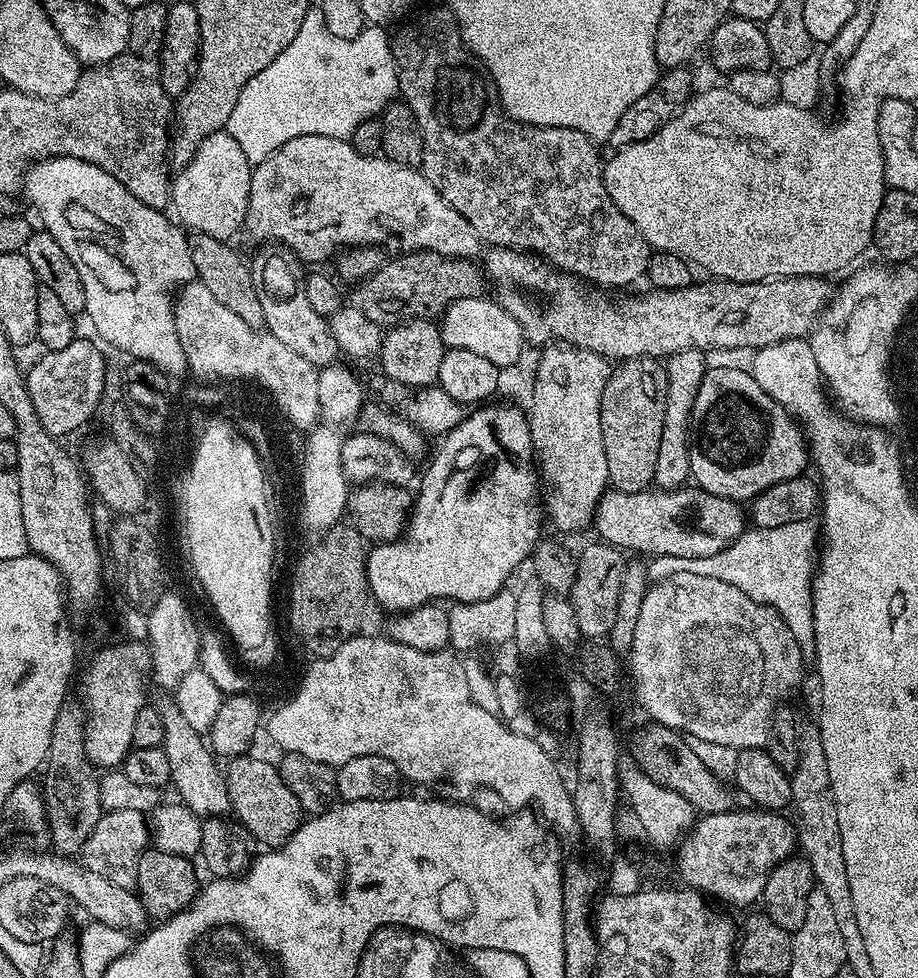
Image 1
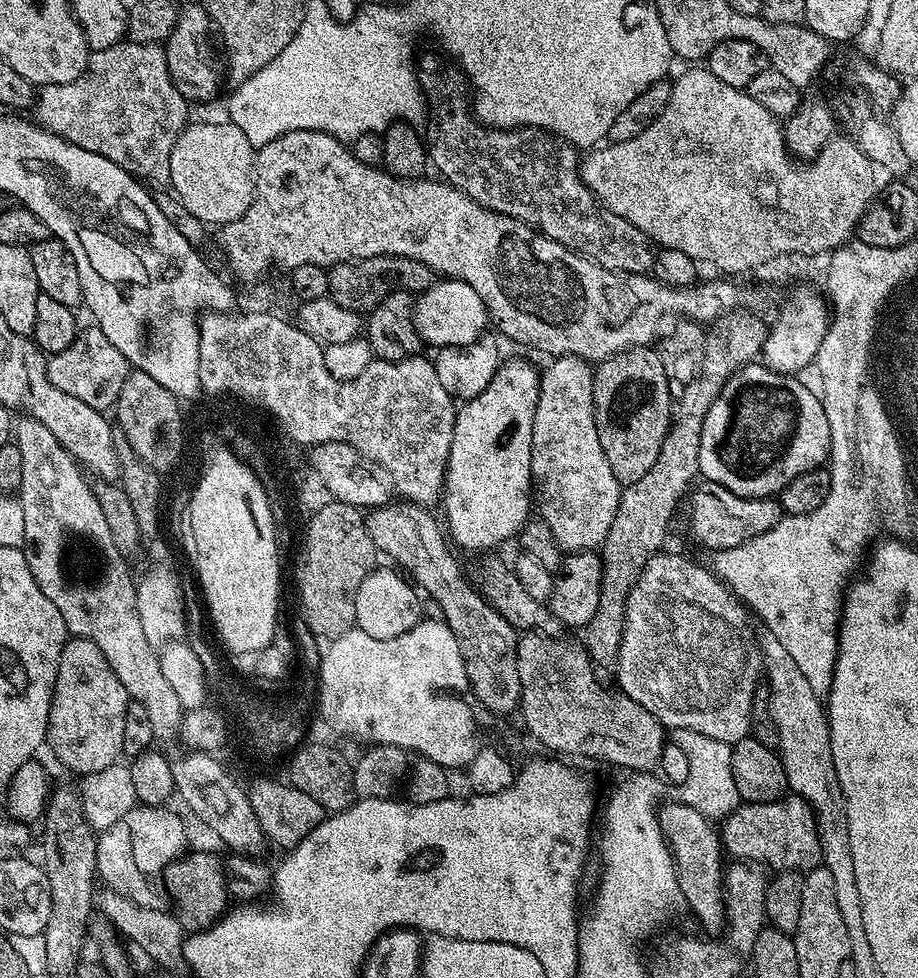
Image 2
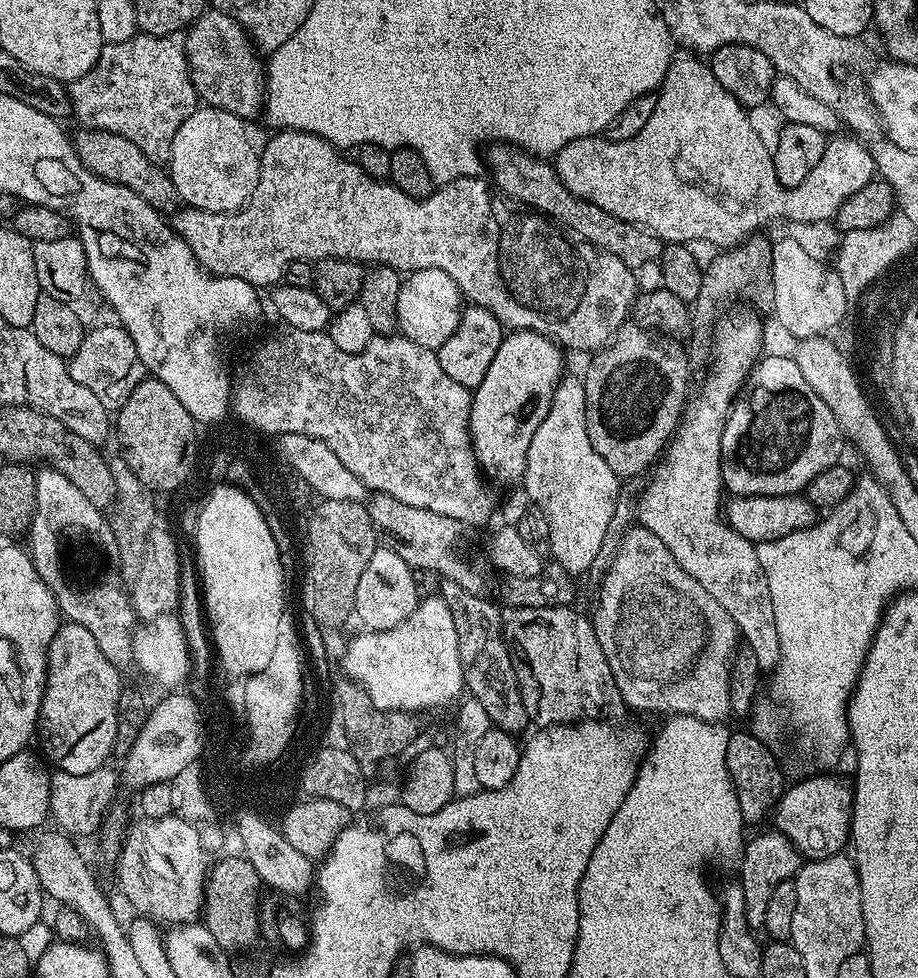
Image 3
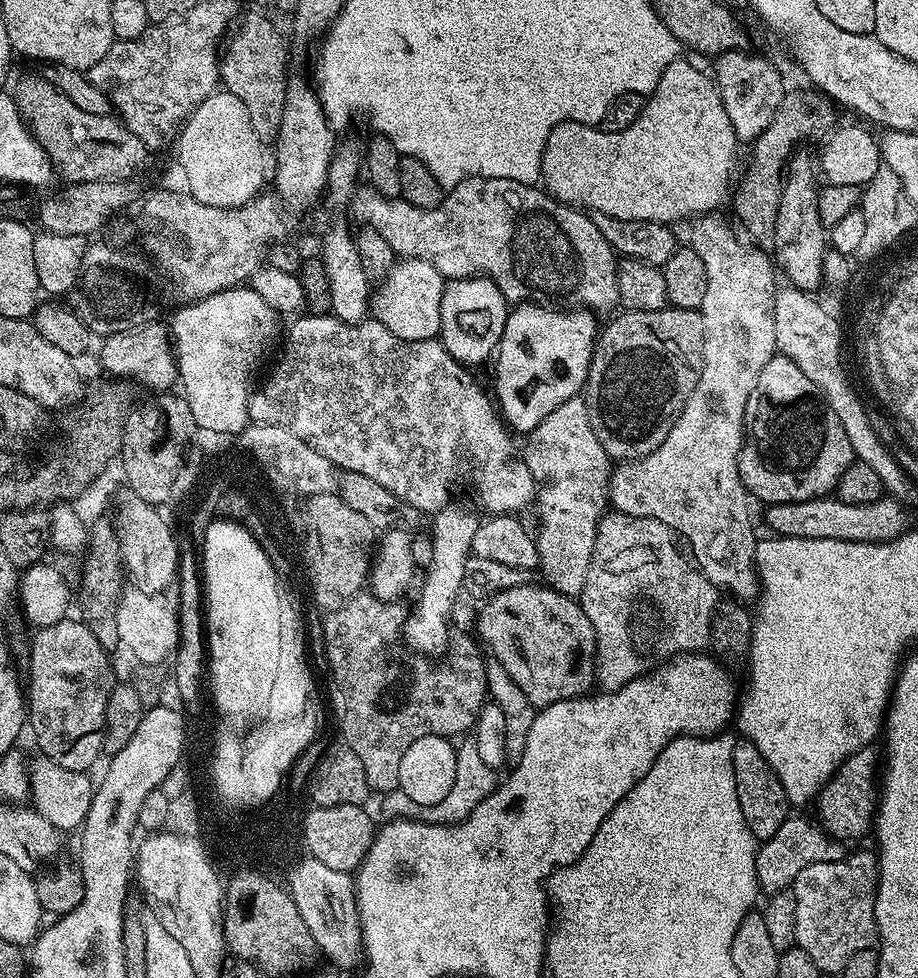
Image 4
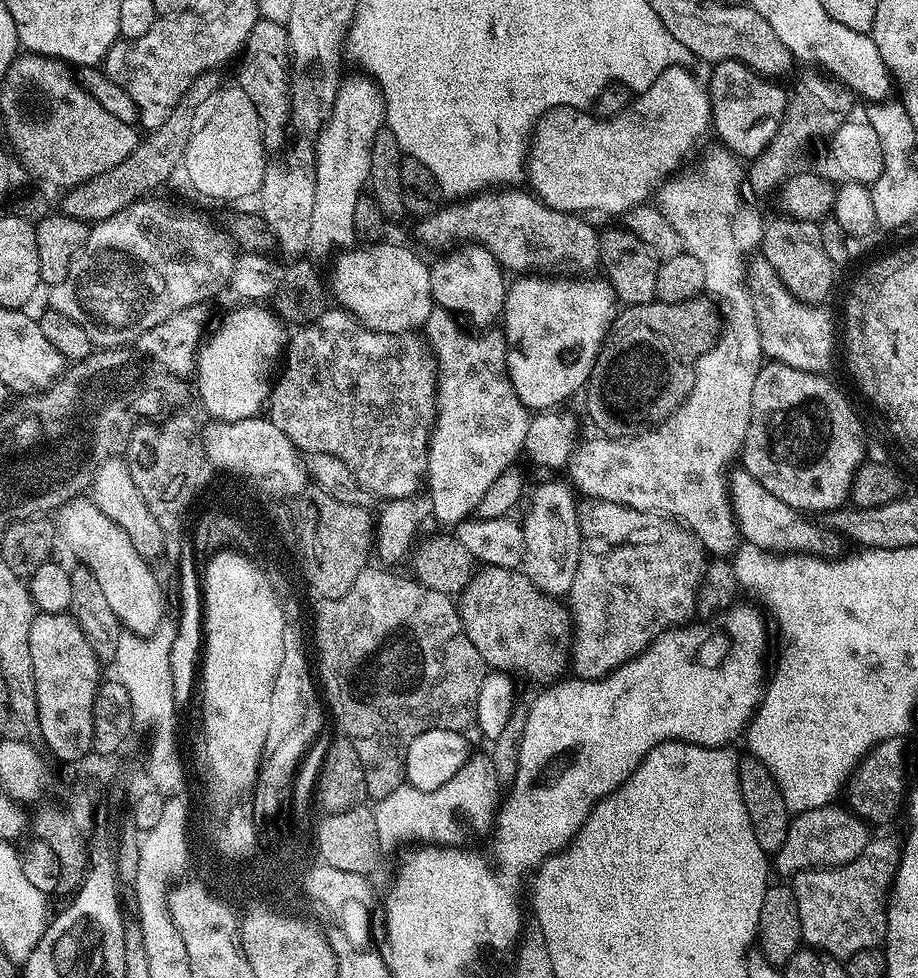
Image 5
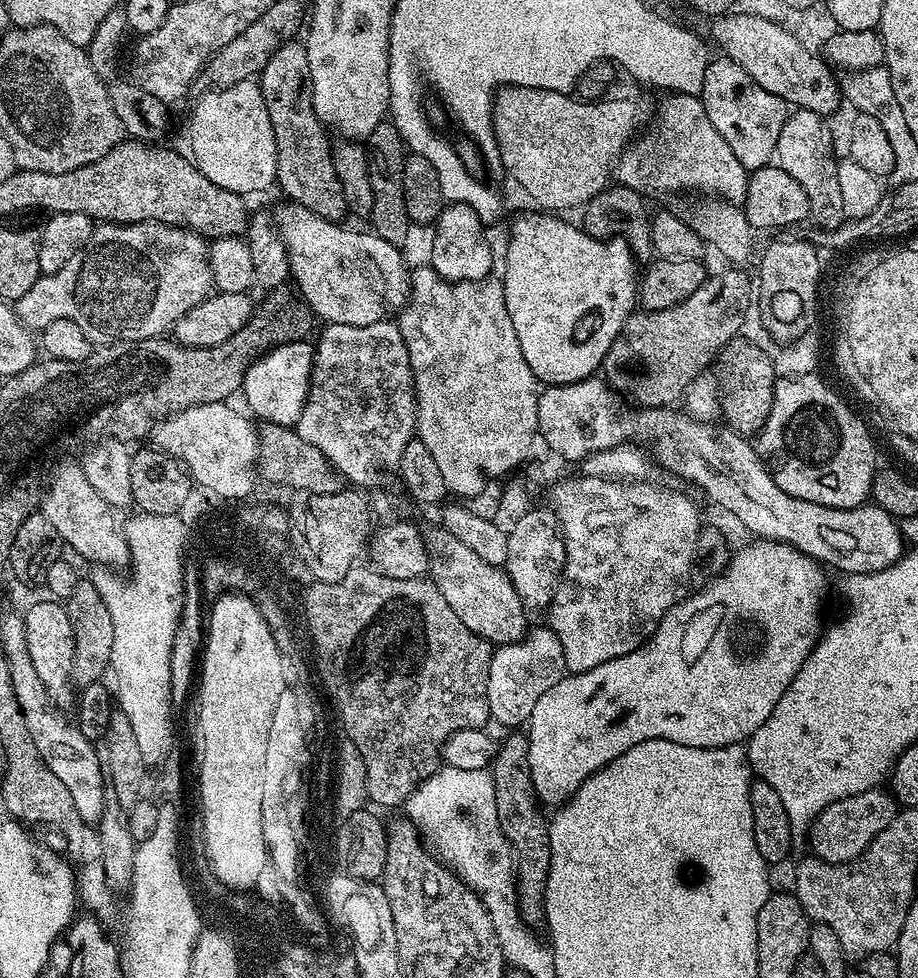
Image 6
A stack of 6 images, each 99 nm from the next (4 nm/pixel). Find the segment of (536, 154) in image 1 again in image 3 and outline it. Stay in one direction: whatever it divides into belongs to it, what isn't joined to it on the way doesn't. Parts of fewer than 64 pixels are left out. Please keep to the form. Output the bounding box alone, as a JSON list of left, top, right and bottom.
[486,142,662,270]

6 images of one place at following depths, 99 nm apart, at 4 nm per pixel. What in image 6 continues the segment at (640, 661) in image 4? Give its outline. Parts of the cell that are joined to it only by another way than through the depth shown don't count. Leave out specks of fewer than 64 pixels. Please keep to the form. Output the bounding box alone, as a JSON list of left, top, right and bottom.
[546,474,702,673]

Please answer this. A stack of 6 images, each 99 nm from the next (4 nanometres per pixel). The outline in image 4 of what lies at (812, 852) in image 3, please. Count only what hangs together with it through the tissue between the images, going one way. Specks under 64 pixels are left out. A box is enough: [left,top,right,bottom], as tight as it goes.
[814,746,882,842]

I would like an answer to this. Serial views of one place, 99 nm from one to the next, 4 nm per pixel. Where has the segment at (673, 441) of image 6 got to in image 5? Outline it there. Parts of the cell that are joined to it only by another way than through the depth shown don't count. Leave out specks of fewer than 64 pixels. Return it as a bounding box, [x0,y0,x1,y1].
[728,466,845,558]

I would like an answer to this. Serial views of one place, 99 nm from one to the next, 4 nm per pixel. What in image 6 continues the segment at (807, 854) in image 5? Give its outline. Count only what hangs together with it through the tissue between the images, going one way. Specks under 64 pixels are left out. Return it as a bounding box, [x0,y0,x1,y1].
[806,786,896,864]

